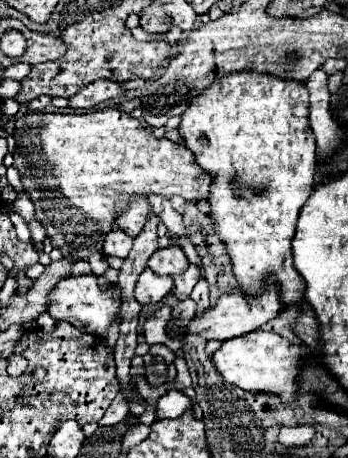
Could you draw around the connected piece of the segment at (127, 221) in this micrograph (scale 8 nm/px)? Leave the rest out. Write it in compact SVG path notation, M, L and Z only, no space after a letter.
M129 197L129 203L123 213L117 215L115 225L123 229L127 235L137 237L141 225L145 225L145 213L149 213L151 205L147 197Z

